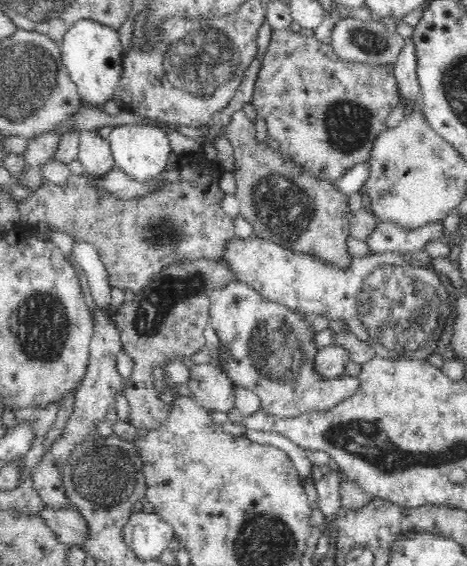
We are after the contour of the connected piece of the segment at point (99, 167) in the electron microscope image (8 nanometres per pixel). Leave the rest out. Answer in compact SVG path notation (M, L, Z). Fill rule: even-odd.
M85 131L80 134L78 158L89 178L105 179L111 170L115 170L110 143L97 132Z

